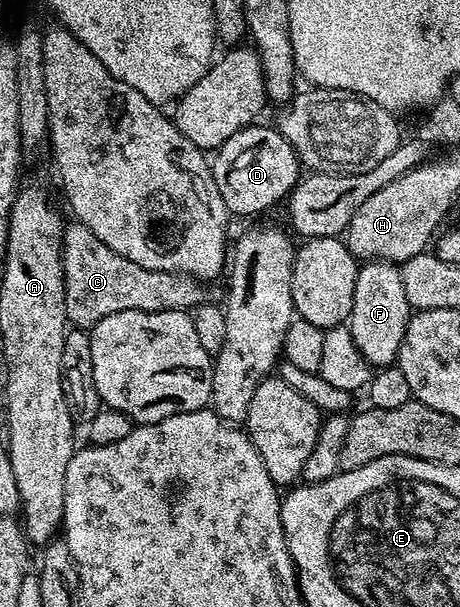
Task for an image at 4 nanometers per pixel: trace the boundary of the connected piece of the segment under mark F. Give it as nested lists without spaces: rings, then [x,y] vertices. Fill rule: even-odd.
[[[389,261],[365,262],[356,275],[356,291],[352,299],[348,328],[360,355],[364,355],[371,367],[397,362],[400,343],[411,316],[408,295],[404,295],[401,268]]]

